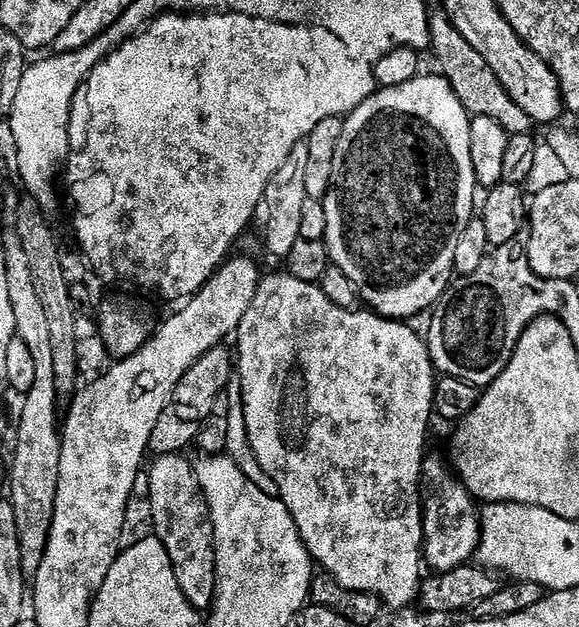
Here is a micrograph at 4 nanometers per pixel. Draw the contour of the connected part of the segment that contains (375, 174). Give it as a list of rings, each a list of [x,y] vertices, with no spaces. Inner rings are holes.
[[[437,73],[425,76],[419,76],[408,80],[408,84],[400,84],[399,86],[388,86],[385,88],[375,89],[374,95],[368,100],[364,100],[364,104],[360,104],[360,108],[356,108],[351,114],[345,115],[342,123],[342,135],[340,136],[340,144],[336,144],[336,160],[332,160],[332,184],[328,184],[328,192],[325,196],[326,211],[328,212],[328,232],[325,236],[326,248],[330,252],[330,261],[333,265],[340,268],[340,272],[344,272],[344,276],[348,276],[348,280],[352,280],[354,289],[358,291],[358,297],[373,313],[382,315],[383,318],[392,318],[395,320],[414,320],[417,314],[425,315],[442,297],[442,293],[446,291],[446,287],[451,285],[452,279],[455,277],[454,261],[456,260],[456,240],[458,233],[464,226],[470,223],[470,219],[475,217],[476,202],[474,206],[474,190],[479,189],[478,181],[476,180],[476,172],[472,168],[472,144],[470,143],[470,120],[472,115],[465,110],[464,105],[457,99],[453,88],[449,81]]]

